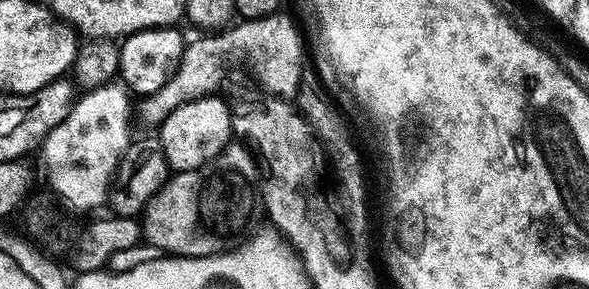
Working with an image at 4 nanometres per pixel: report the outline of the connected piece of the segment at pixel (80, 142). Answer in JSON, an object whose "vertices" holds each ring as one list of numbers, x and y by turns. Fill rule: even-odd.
{"vertices":[[120,83,85,92,64,122,54,127,43,142,42,150,52,160,52,185,57,195,65,197,76,209,96,209,108,200,112,175,130,144,127,96,125,86]]}

